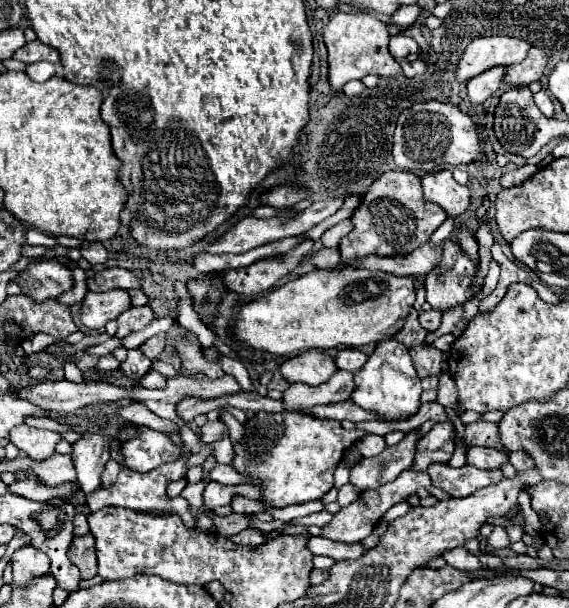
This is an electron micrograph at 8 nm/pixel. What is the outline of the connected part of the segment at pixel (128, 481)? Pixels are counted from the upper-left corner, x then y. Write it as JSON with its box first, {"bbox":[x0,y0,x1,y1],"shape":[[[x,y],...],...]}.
{"bbox":[87,435,197,528],"shape":[[[171,435],[173,443],[181,445],[183,451],[185,451],[185,457],[173,461],[173,463],[167,463],[165,467],[159,467],[157,471],[149,471],[149,473],[137,473],[137,471],[121,471],[119,473],[119,479],[113,487],[109,489],[101,489],[101,491],[95,491],[95,495],[87,497],[87,505],[91,503],[91,513],[103,509],[105,505],[135,505],[135,509],[147,509],[147,511],[163,511],[163,513],[177,513],[182,518],[185,526],[189,528],[196,528],[197,524],[194,517],[189,511],[189,503],[173,503],[171,497],[167,497],[167,491],[165,491],[165,485],[169,481],[177,481],[181,477],[185,477],[185,459],[191,455],[189,447],[183,445],[183,441],[177,437],[177,435]]]}

